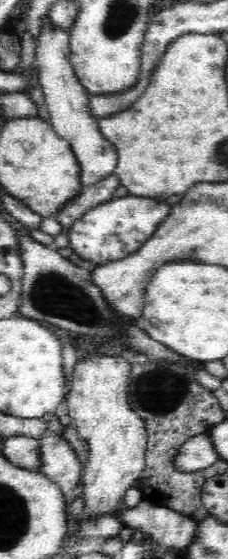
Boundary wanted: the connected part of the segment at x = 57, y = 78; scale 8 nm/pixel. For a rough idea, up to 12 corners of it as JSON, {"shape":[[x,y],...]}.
{"shape":[[45,22],[35,79],[83,187],[116,166],[70,63],[70,30]]}

